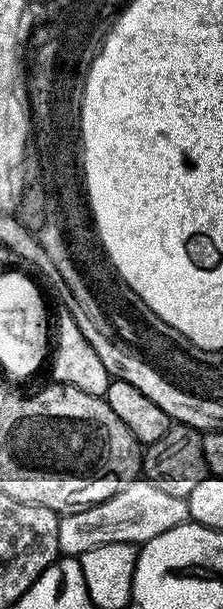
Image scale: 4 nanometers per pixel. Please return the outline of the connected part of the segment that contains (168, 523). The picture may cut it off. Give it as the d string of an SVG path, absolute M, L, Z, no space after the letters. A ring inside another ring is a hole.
M139 476L128 483L116 496L95 506L63 514L58 520L58 548L63 555L79 556L98 545L113 542L141 544L184 524L190 517L186 499L171 496L169 492L156 488L145 476Z

